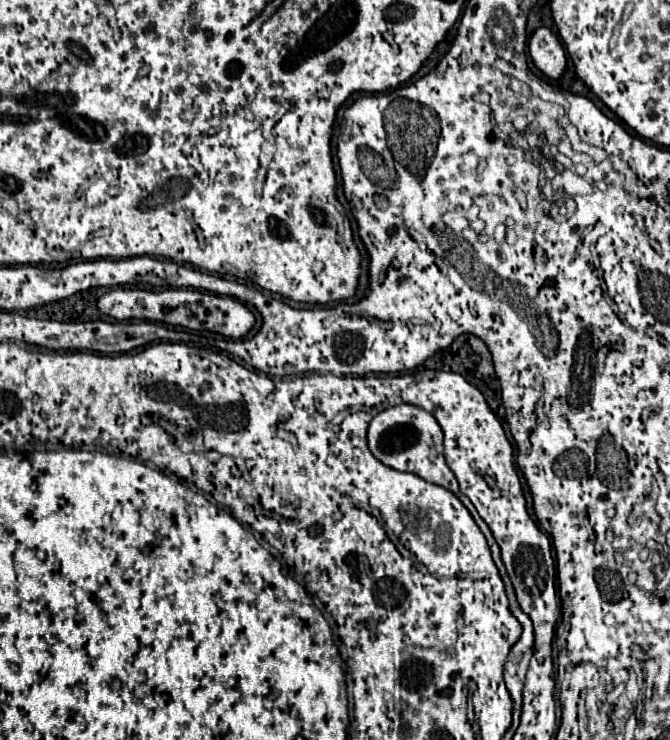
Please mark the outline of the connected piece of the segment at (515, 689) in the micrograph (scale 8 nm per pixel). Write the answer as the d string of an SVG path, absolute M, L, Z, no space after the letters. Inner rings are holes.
M508 593L508 603L510 603L512 615L522 625L522 635L518 637L518 641L510 649L510 655L506 659L506 671L504 671L504 683L506 683L506 689L512 697L512 717L514 717L514 723L516 723L518 715L520 715L524 675L526 675L526 667L528 667L528 661L530 661L530 655L532 655L534 633L532 633L532 621L520 611L514 593Z

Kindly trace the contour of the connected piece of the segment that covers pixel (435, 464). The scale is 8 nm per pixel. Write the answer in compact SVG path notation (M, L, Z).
M396 405L382 413L378 413L368 427L368 447L372 455L382 461L384 465L396 469L396 471L408 471L418 477L422 477L428 483L440 485L444 489L450 489L454 495L462 495L458 489L458 481L444 459L444 447L442 447L442 429L438 421L424 409L416 405Z

